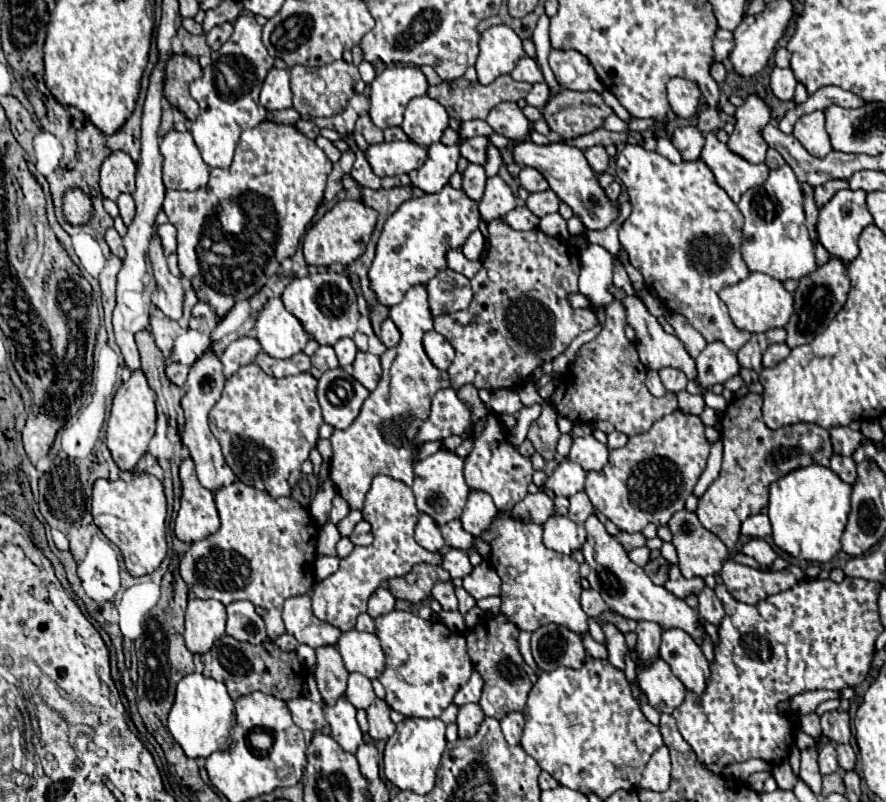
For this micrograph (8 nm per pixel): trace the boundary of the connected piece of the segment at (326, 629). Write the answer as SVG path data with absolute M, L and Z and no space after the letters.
M299 595L285 601L283 623L287 635L295 637L299 643L305 643L313 649L321 645L335 645L341 637L341 631L337 627L327 625L313 615L309 595Z

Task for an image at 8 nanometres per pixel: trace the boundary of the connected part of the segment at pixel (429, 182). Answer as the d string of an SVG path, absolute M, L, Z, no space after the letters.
M433 143L429 149L429 157L421 169L409 173L411 183L425 193L439 193L447 183L449 177L457 171L459 147L445 147L443 143Z

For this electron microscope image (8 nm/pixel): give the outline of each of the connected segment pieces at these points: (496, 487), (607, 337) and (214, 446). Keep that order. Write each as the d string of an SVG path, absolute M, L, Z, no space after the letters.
M489 407L485 415L485 425L481 435L471 435L473 449L465 457L465 481L471 491L487 491L497 507L497 511L511 511L525 495L527 487L531 483L531 477L535 473L533 463L529 457L523 457L507 437L507 431L503 431L503 425L495 411Z
M613 301L607 307L605 329L589 343L582 345L566 375L560 377L549 403L559 417L577 423L611 421L617 431L625 435L645 433L655 421L671 411L677 411L677 395L666 392L663 397L653 397L645 385L647 369L637 357L637 347L625 337L625 311Z
M207 351L201 359L197 359L193 363L193 367L189 371L189 379L187 379L187 395L181 399L181 405L183 405L183 411L185 411L185 425L181 429L181 439L191 451L191 459L195 461L199 483L203 487L207 487L209 491L213 491L221 485L231 485L235 481L235 475L227 467L223 453L221 453L221 447L219 447L219 441L211 433L209 421L207 421L211 407L217 403L217 399L223 391L223 385L225 385L225 377L223 377L223 371L221 371L221 361L211 351Z

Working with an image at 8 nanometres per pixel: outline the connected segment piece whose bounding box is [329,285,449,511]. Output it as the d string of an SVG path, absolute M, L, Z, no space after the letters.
M425 285L407 291L403 301L391 307L389 317L401 331L401 343L399 347L387 349L381 355L383 379L379 381L379 387L363 403L361 413L353 421L353 425L343 431L335 429L331 435L333 459L329 475L351 511L363 507L363 499L371 487L371 479L379 473L399 479L411 487L413 483L411 457L415 455L415 449L411 447L413 437L419 425L429 417L431 399L435 391L449 385L447 371L435 369L433 363L427 361L423 349L423 335L429 329L433 329L433 315L431 309L427 307Z

